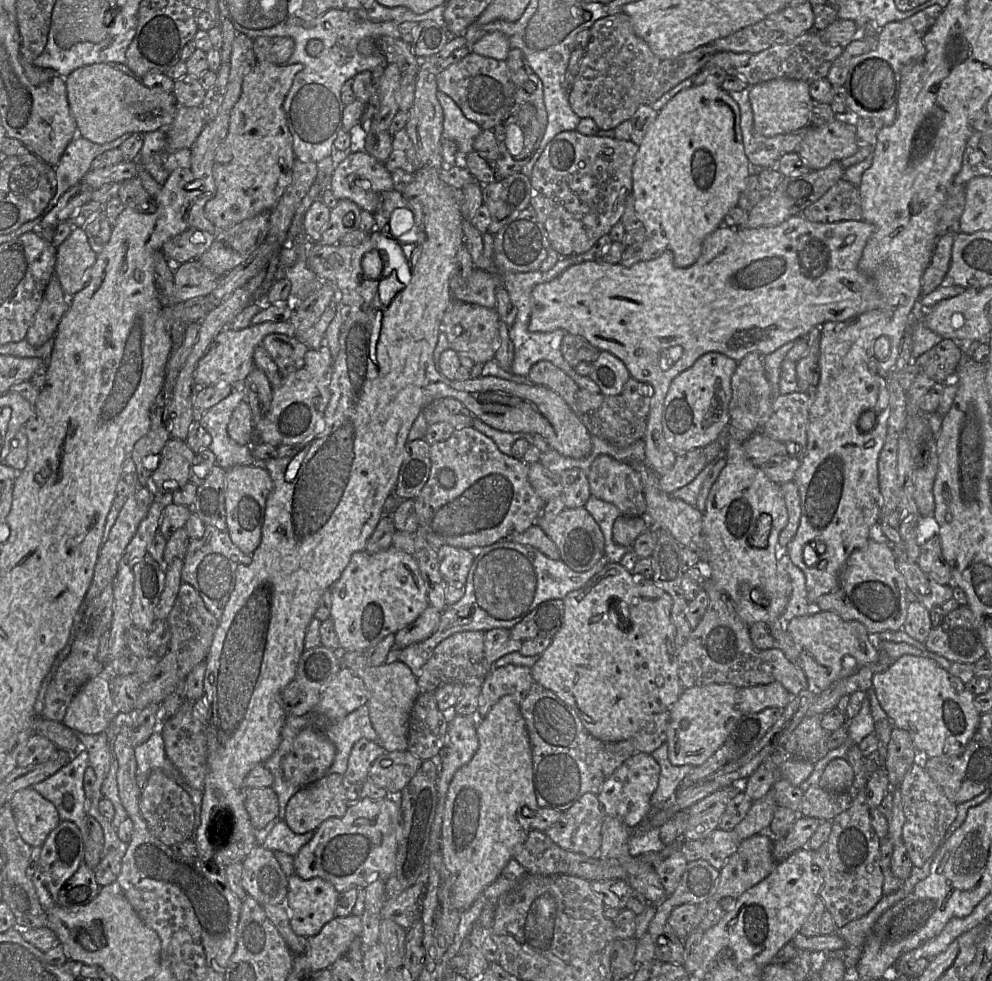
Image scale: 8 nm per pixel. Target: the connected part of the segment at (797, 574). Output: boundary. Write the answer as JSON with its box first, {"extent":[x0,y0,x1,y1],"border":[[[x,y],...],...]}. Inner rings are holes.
{"extent":[778,553,811,623],"border":[[[786,553],[781,555],[778,566],[787,571],[792,583],[792,592],[783,611],[782,619],[788,623],[791,619],[811,613],[811,605],[807,600],[806,579],[803,572],[795,566]]]}

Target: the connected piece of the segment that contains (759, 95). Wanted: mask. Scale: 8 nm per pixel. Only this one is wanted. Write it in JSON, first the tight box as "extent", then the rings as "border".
{"extent":[749,78,812,137],"border":[[[776,78],[756,84],[750,88],[749,101],[753,112],[754,130],[759,135],[765,137],[786,135],[810,125],[809,111],[812,97],[809,83],[803,80]]]}

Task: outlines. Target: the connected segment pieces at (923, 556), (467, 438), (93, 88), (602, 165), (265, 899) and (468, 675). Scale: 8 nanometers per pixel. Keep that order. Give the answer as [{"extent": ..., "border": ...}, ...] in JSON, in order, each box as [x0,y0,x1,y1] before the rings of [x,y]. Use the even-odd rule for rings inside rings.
[{"extent":[916,535,955,586],"border":[[[932,535],[919,545],[919,556],[916,564],[941,585],[955,586],[952,583],[949,567],[942,555],[939,537]]]},{"extent":[414,427,545,550],"border":[[[473,427],[455,429],[451,436],[430,445],[429,477],[420,493],[414,498],[418,529],[427,542],[438,549],[443,545],[477,550],[506,539],[514,532],[524,532],[536,524],[545,501],[532,488],[528,480],[529,464],[503,454],[493,440]],[[448,468],[455,473],[454,487],[447,489],[438,481],[439,472]]]},{"extent":[65,63,179,144],"border":[[[108,63],[77,68],[65,81],[77,132],[96,144],[109,143],[125,133],[148,133],[166,129],[174,121],[179,106],[173,92],[148,88]]]},{"extent":[530,130,638,256],"border":[[[576,130],[557,134],[545,146],[530,177],[530,205],[543,225],[551,247],[560,256],[585,253],[621,221],[626,200],[632,193],[632,166],[638,148],[631,140],[585,136]]]},{"extent":[241,845,288,906],"border":[[[255,845],[242,866],[241,884],[247,895],[261,906],[284,903],[288,877],[272,851],[262,845]]]},{"extent":[417,631,492,693],"border":[[[463,631],[441,641],[417,677],[419,693],[433,693],[440,685],[446,683],[459,683],[464,687],[481,686],[492,669],[485,657],[484,634],[482,631]]]}]

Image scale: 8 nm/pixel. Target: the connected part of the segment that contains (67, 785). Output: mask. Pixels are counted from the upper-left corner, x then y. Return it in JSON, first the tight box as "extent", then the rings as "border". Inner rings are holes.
{"extent":[32,748,88,842],"border":[[[80,748],[72,754],[72,759],[69,763],[53,775],[32,786],[44,798],[55,805],[60,821],[71,821],[76,824],[84,842],[88,839],[88,828],[83,778],[88,766],[88,752],[86,749]],[[67,794],[71,794],[74,799],[73,807],[68,810],[63,804],[64,796]]]}

